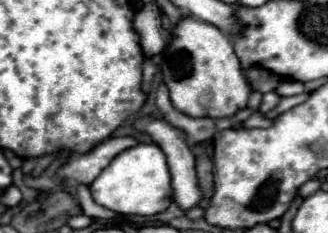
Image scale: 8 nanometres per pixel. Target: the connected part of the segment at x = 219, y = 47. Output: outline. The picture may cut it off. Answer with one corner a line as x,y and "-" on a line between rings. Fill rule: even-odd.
192,17
182,19
174,29
162,75
172,105
190,117
232,117
248,105
252,91
230,37
214,25
204,25
204,21

